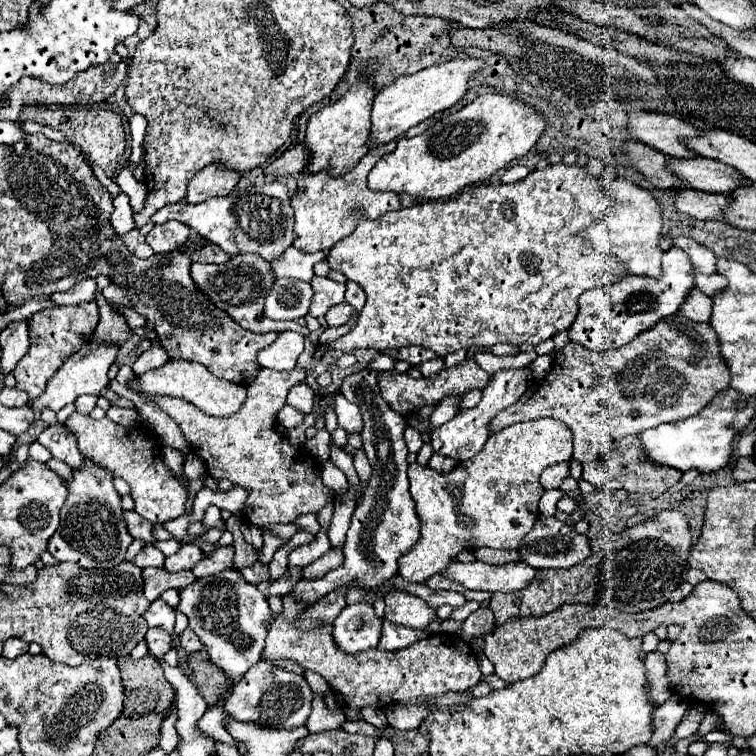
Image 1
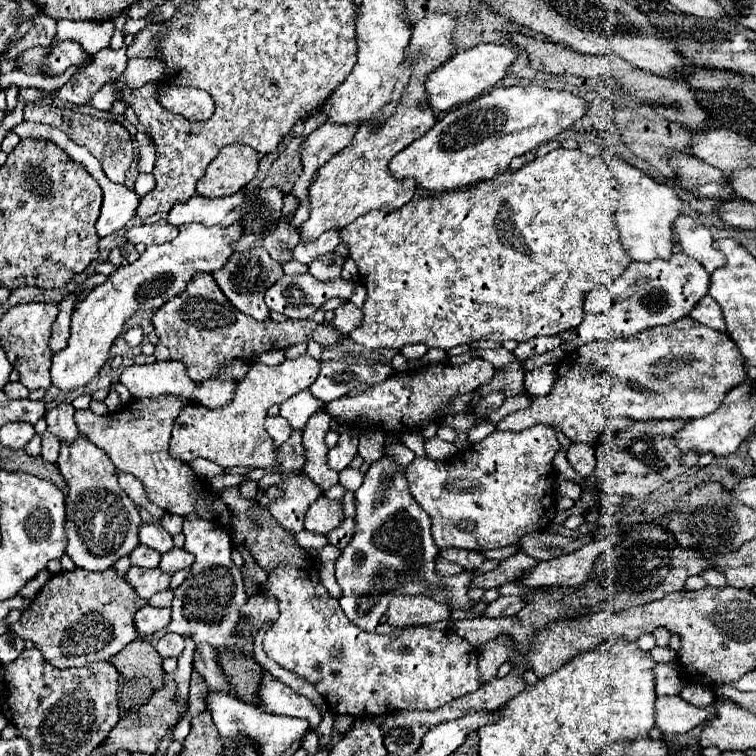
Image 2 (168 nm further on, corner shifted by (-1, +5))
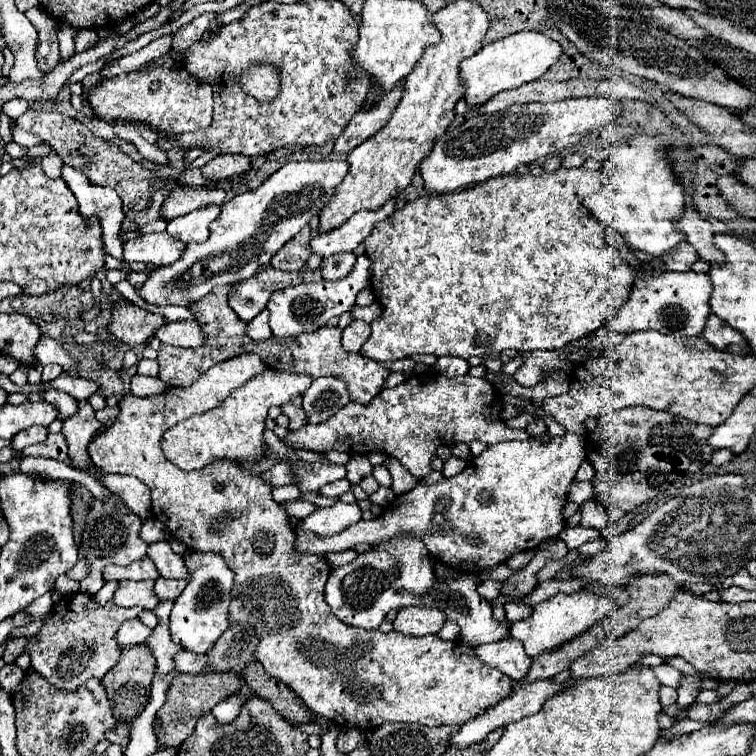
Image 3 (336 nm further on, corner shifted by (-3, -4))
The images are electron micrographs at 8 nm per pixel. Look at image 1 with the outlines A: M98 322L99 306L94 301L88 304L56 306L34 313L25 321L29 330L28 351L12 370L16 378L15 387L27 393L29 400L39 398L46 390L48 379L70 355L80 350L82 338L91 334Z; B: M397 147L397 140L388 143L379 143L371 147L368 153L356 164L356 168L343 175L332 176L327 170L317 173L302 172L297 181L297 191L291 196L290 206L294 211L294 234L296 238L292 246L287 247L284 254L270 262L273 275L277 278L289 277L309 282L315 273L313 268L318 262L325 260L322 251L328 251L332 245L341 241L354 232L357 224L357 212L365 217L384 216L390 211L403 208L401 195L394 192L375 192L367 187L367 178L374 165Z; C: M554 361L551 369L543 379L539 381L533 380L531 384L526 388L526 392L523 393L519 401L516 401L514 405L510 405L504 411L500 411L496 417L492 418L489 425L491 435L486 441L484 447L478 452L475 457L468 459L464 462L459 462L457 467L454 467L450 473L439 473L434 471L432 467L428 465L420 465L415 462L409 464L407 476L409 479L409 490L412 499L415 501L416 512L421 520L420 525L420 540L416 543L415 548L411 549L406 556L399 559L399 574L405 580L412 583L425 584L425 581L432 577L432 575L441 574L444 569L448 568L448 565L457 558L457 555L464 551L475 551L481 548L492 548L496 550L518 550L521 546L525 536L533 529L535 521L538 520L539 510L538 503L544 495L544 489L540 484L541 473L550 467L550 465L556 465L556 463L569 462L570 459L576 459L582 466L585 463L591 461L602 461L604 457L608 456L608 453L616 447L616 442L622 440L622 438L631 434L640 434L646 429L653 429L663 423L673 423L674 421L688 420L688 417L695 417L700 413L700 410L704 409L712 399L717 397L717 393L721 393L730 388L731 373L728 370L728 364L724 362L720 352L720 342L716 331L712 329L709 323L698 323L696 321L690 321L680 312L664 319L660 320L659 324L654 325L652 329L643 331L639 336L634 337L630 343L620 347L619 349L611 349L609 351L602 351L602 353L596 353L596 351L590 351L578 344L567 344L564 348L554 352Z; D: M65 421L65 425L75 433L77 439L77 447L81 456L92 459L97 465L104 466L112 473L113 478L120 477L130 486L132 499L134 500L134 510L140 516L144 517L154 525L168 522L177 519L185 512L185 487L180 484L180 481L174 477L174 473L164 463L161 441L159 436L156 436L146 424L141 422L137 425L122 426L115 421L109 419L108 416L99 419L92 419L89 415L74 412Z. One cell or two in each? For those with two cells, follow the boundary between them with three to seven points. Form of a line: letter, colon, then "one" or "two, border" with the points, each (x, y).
A: one
B: two, border (292, 246), (296, 246), (306, 252), (321, 251)
C: two, border (491, 433), (524, 420), (541, 417), (555, 418), (561, 420), (572, 435), (573, 457)
D: one

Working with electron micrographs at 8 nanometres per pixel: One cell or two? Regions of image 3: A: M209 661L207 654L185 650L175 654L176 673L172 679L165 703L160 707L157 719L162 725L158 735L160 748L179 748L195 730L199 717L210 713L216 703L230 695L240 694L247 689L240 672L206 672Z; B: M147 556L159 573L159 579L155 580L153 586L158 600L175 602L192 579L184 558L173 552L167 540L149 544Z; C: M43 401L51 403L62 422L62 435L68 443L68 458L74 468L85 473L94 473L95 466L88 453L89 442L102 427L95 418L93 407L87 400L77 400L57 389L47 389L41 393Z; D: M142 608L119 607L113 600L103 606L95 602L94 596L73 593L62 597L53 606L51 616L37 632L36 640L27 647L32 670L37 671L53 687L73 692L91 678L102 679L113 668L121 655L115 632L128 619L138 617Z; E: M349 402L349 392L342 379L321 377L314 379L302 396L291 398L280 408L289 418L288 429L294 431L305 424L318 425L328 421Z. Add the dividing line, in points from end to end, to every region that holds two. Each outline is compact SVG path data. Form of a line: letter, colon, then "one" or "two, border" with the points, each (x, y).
A: two, border (204, 672), (198, 674), (177, 673)
B: two, border (159, 576), (183, 578), (188, 581)
C: two, border (77, 400), (74, 413), (62, 420)
D: one
E: two, border (302, 396), (301, 408), (304, 412), (306, 423)

